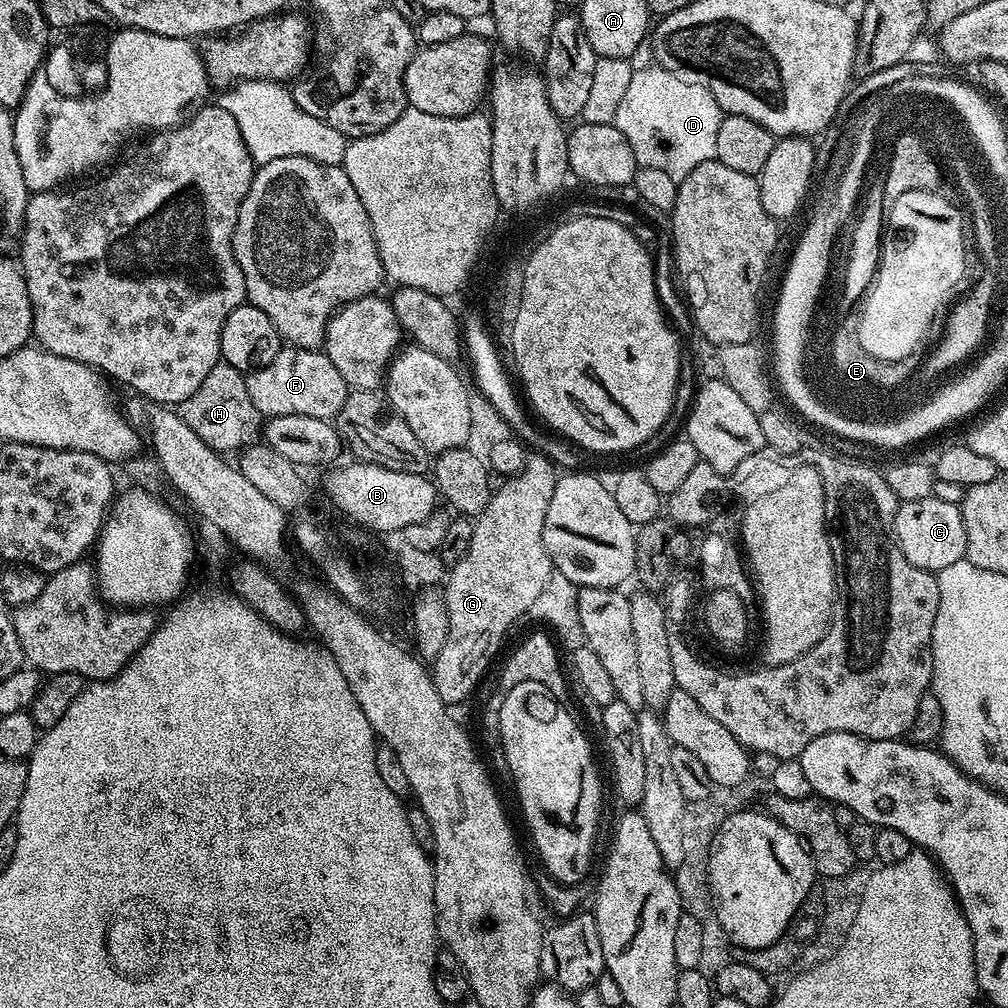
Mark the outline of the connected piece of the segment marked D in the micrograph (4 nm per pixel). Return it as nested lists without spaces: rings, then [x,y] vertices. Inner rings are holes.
[[[659,66],[651,67],[633,71],[613,123],[630,142],[639,167],[666,170],[679,182],[702,162],[715,159],[718,126],[724,113],[707,85],[696,80],[688,82],[679,73]]]

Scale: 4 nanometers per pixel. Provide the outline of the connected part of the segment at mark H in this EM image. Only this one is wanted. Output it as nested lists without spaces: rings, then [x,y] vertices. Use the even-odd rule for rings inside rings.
[[[221,360],[214,366],[213,370],[210,370],[209,374],[206,374],[206,379],[198,386],[198,390],[190,398],[183,400],[178,406],[178,411],[182,420],[186,422],[186,426],[189,426],[190,430],[198,435],[198,438],[217,452],[229,454],[228,452],[232,450],[236,452],[249,446],[249,444],[255,443],[261,435],[262,417],[260,412],[251,405],[245,373]]]

